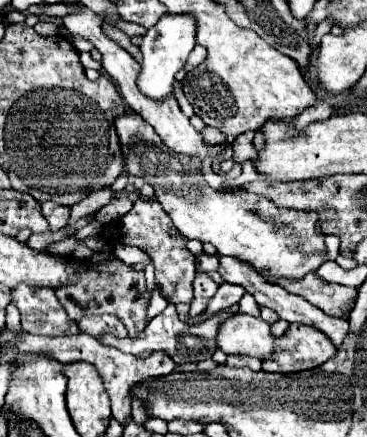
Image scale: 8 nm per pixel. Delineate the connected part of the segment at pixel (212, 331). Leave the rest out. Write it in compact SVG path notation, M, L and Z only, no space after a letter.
M167 304L167 308L155 316L147 328L137 336L137 338L115 338L115 336L103 336L101 342L107 344L107 346L115 346L127 354L143 354L145 350L167 350L169 356L175 360L175 362L193 362L193 358L207 358L207 356L213 356L213 352L217 350L217 330L221 326L221 322L229 316L233 316L237 312L231 312L231 310L219 310L217 314L213 314L209 320L201 322L201 324L187 324L187 322L181 322L177 312L175 312L175 304Z

